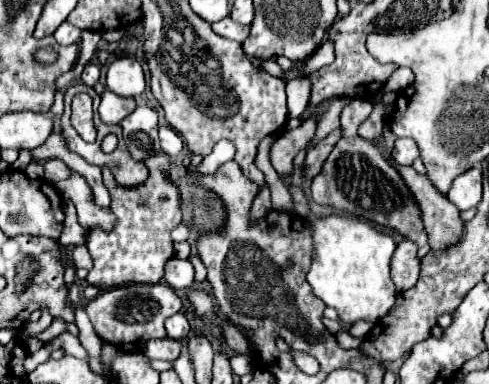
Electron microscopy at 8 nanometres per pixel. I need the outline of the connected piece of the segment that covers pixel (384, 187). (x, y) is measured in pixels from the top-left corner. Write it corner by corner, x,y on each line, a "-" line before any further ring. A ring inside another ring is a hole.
352,99
340,115
342,123
342,139
336,143
334,151
328,155
322,171
312,181
312,199
320,205
330,203
336,211
346,211
354,217
368,219
382,227
396,229
406,239
418,245
418,255
424,257
428,247
428,235
422,225
422,215
414,195
408,191
400,173
380,155
380,151
366,139
362,139
356,129
370,115
372,103

